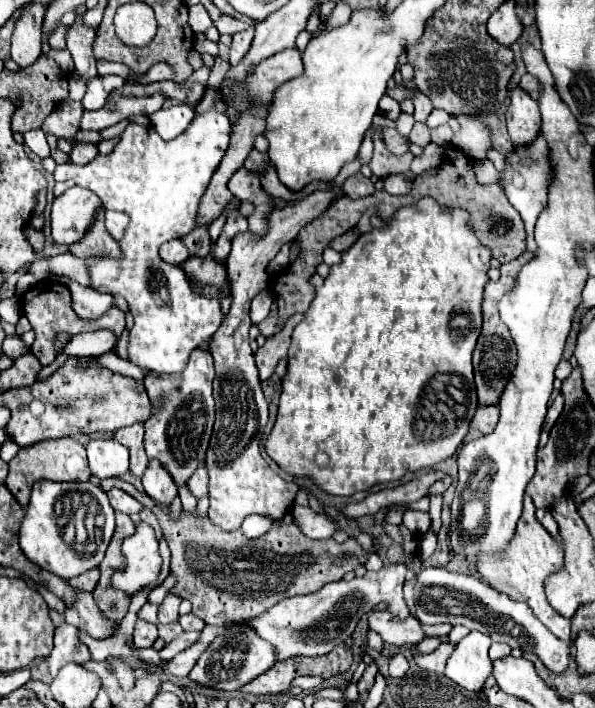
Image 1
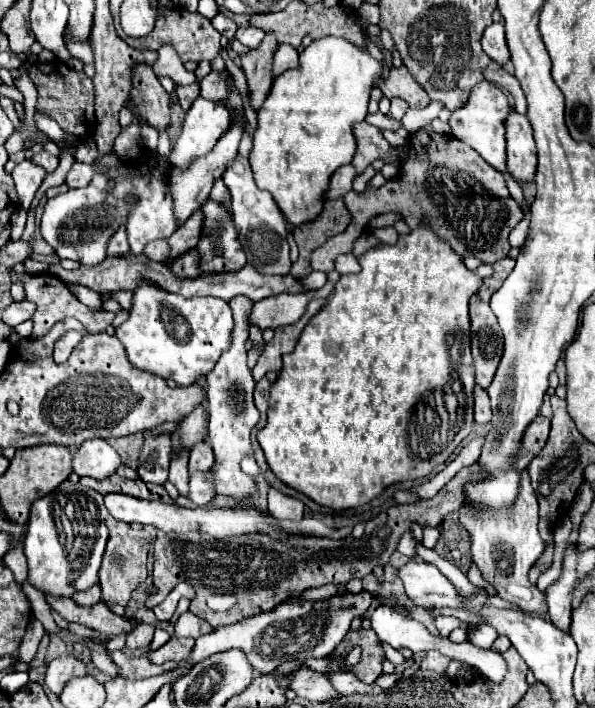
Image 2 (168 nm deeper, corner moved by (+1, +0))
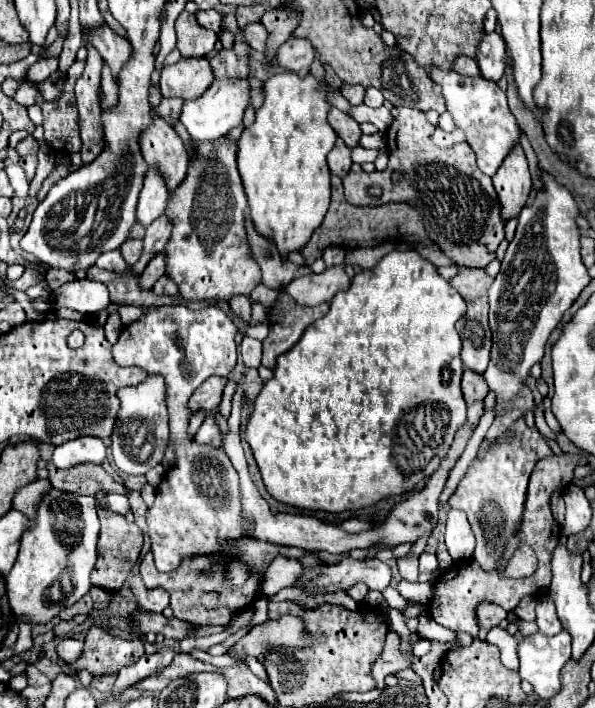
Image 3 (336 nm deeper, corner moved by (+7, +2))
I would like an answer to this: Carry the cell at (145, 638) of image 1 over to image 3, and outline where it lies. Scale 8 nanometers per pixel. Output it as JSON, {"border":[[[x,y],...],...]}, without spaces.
{"border":[[[92,628],[84,640],[82,656],[70,664],[74,672],[88,668],[94,676],[98,674],[116,674],[126,664],[144,654],[144,644],[138,638],[116,638],[100,628]]]}

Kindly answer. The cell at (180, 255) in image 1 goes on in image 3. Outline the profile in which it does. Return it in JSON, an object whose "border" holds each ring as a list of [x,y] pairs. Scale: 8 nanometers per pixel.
{"border":[[[126,240],[120,246],[120,252],[122,252],[124,260],[128,262],[128,266],[132,266],[132,264],[136,264],[140,260],[142,250],[144,250],[144,242],[142,240]]]}

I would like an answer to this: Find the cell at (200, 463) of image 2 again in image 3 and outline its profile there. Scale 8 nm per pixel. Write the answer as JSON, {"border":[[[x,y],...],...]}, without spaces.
{"border":[[[208,416],[204,422],[202,422],[202,426],[200,426],[200,430],[198,430],[198,434],[196,434],[196,438],[194,438],[198,444],[202,444],[202,446],[220,446],[222,444],[222,440],[220,440],[220,430],[218,430],[218,426],[214,424],[214,418],[212,416]]]}

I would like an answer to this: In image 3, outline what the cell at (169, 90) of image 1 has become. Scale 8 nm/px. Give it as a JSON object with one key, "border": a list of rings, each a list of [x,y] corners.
{"border":[[[162,98],[162,102],[160,102],[156,114],[162,116],[164,120],[168,120],[168,122],[172,124],[172,120],[178,120],[178,118],[180,118],[182,104],[184,104],[182,98]]]}

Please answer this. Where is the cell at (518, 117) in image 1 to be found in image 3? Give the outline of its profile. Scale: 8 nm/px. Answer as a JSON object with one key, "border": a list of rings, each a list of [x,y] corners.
{"border":[[[514,144],[514,148],[510,150],[506,160],[498,168],[492,182],[500,196],[506,220],[518,216],[532,190],[532,176],[528,170],[528,160],[520,144]]]}

